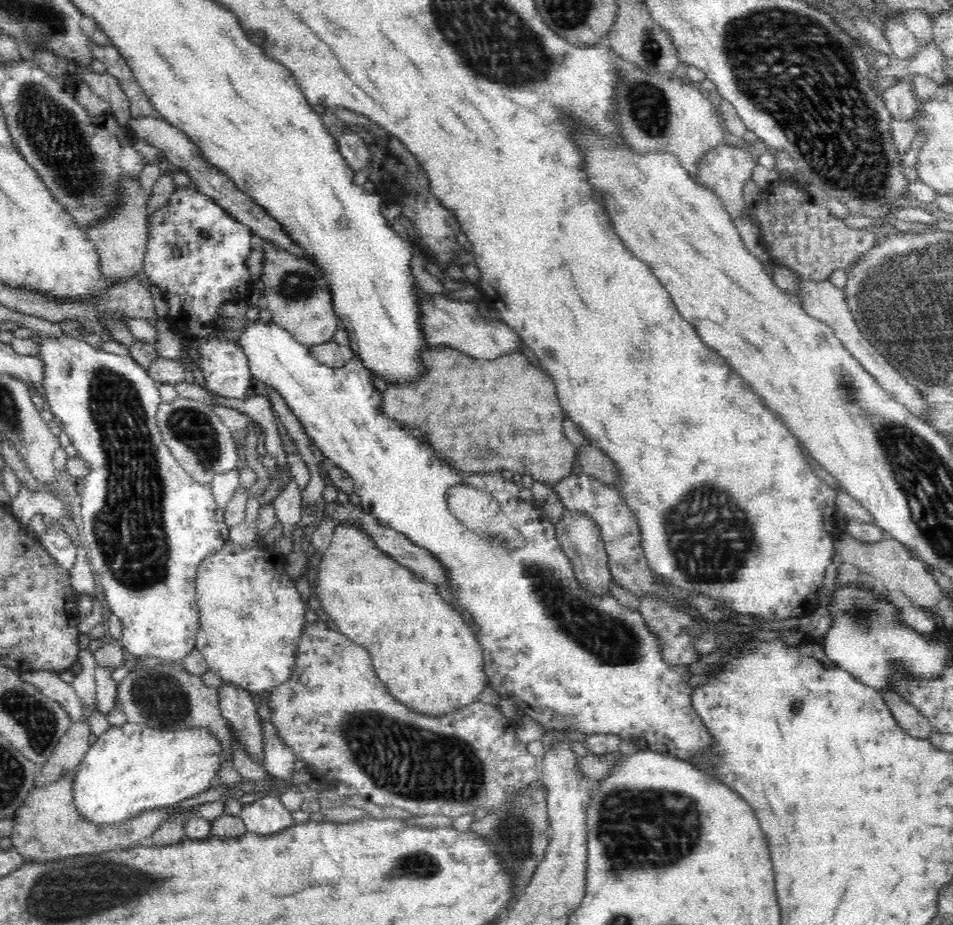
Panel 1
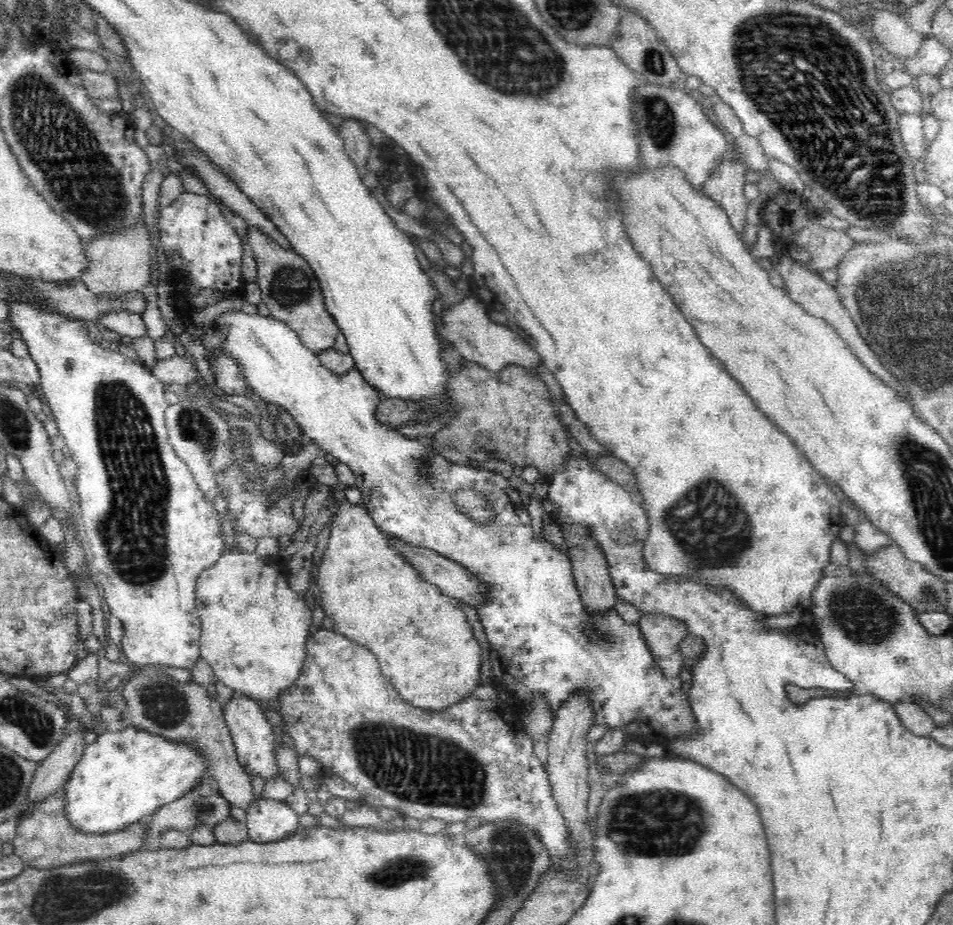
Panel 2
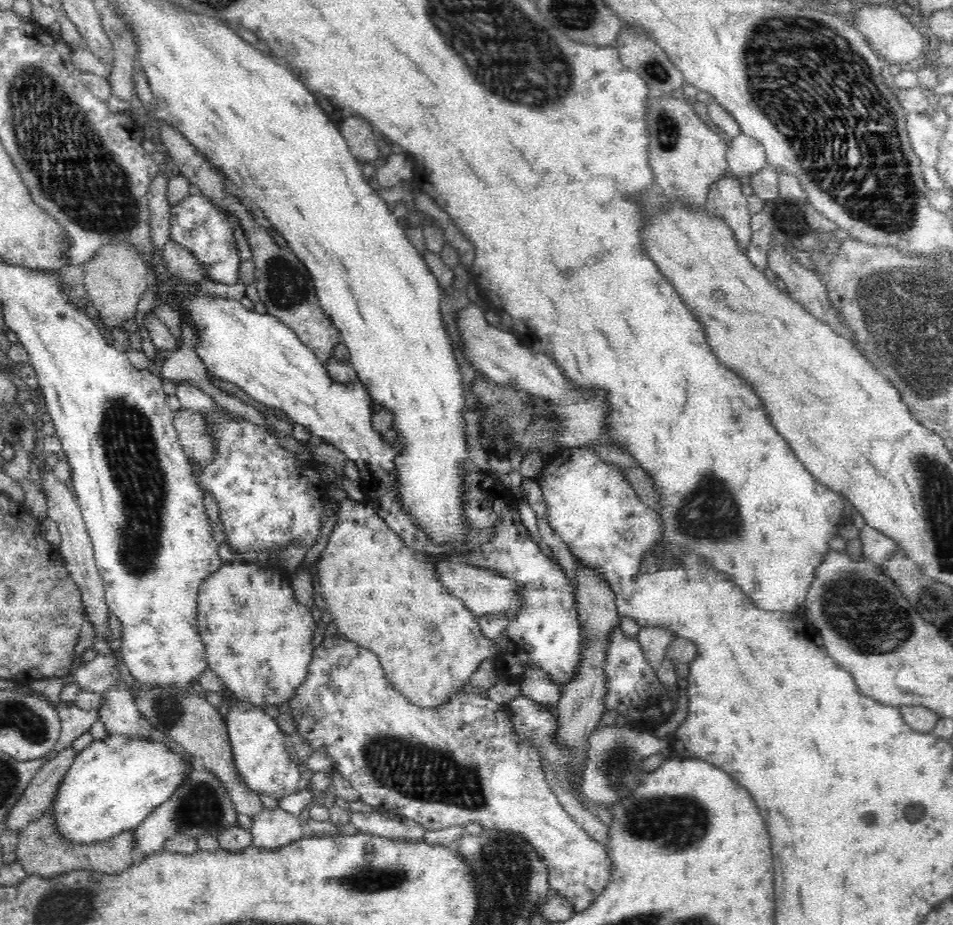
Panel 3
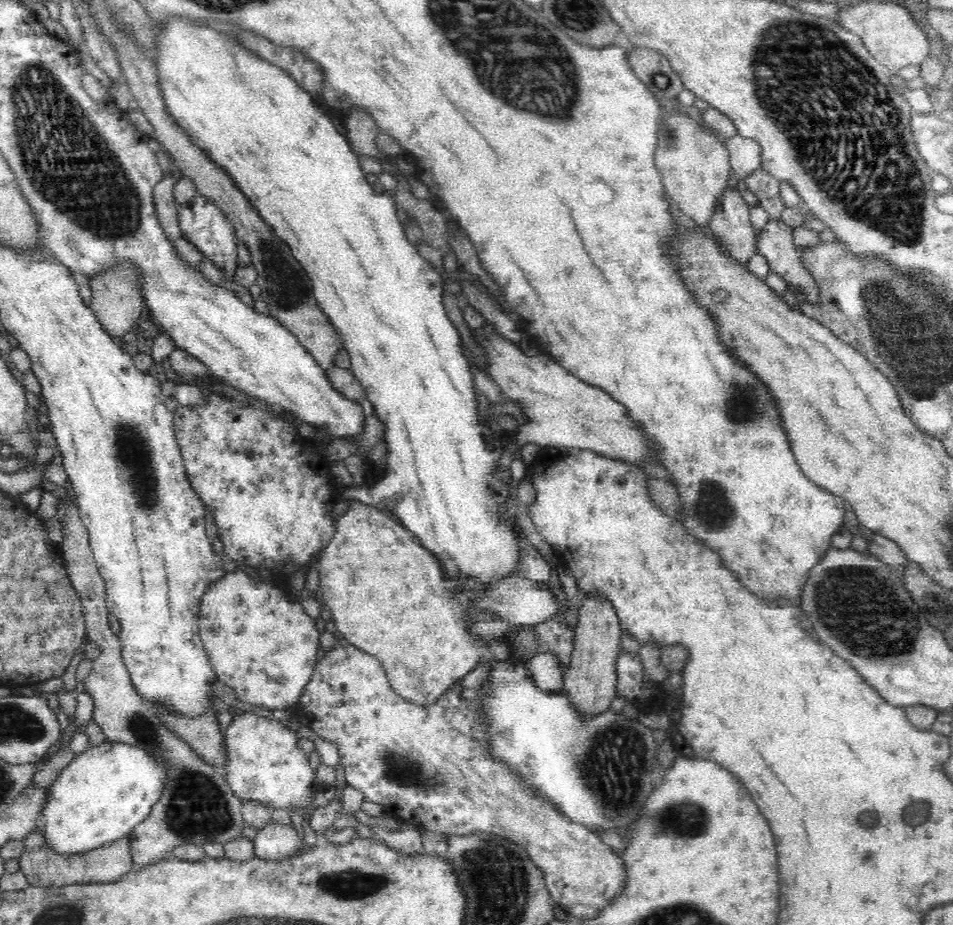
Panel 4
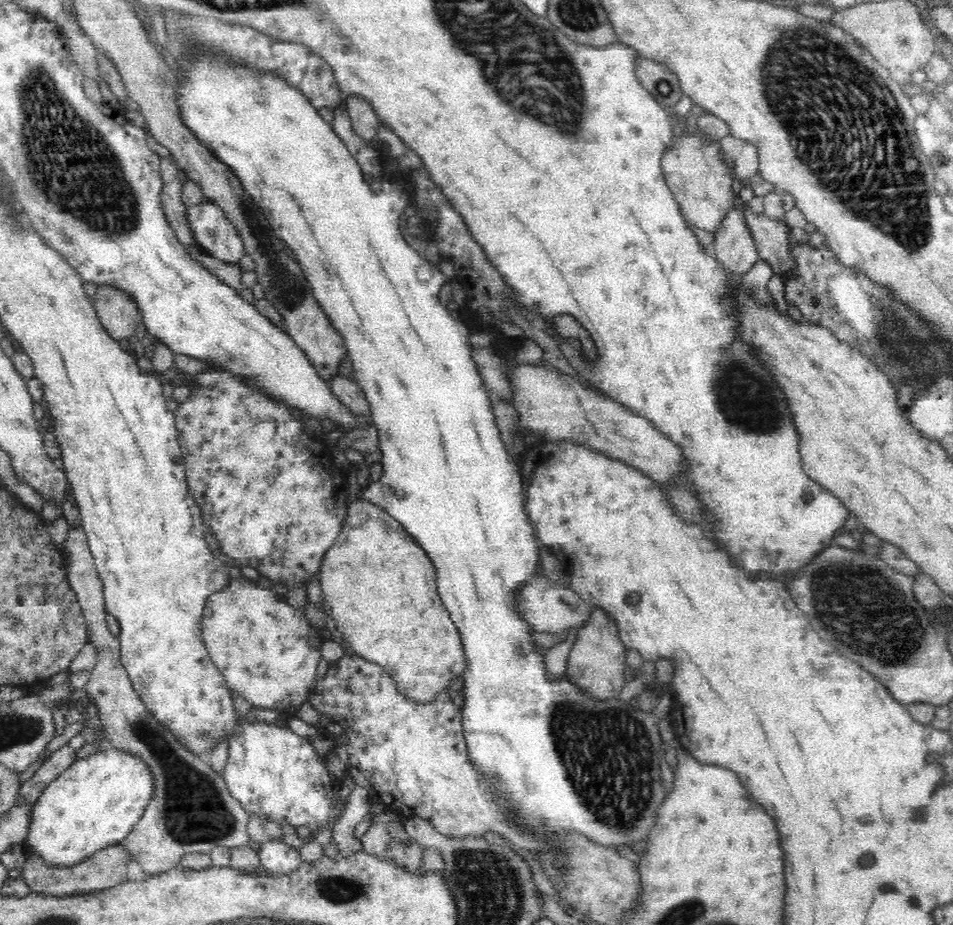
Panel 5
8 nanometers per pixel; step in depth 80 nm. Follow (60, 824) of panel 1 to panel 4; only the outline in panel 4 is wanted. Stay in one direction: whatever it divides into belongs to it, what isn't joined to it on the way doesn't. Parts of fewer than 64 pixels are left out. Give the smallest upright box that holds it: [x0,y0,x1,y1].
[19,830,133,889]

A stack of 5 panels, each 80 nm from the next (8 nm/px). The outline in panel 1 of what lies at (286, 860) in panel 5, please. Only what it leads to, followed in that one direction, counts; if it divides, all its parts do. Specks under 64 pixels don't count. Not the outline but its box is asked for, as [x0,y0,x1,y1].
[240,795,294,837]

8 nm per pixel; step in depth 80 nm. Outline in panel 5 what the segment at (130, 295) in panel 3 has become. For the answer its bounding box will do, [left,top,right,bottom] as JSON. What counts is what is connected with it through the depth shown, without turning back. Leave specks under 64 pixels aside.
[91,286,140,341]

